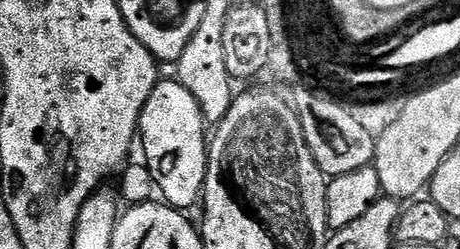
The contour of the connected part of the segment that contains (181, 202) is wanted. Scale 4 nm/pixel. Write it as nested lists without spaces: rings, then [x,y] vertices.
[[[159,79],[141,112],[138,138],[159,195],[167,205],[183,212],[199,203],[206,183],[209,151],[205,128],[202,107],[191,92],[177,79]]]

